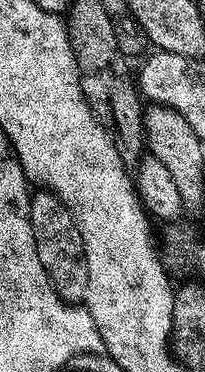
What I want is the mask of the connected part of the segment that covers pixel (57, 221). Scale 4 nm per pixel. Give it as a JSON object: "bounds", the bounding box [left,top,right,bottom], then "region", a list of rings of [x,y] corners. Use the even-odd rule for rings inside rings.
{"bounds":[30,190,88,305],"region":[[[35,190],[30,196],[30,220],[36,237],[36,253],[40,265],[48,273],[56,293],[68,305],[85,304],[88,293],[88,261],[80,229],[72,213],[51,191]]]}

